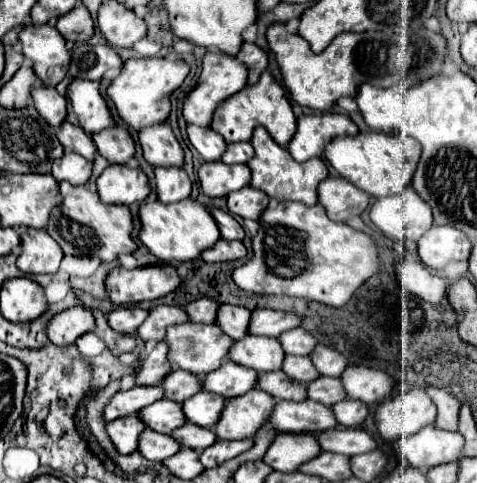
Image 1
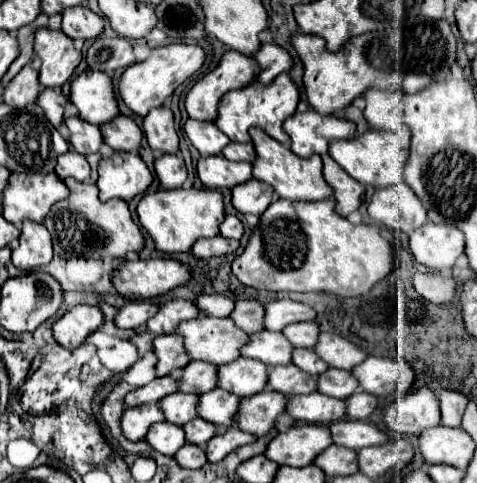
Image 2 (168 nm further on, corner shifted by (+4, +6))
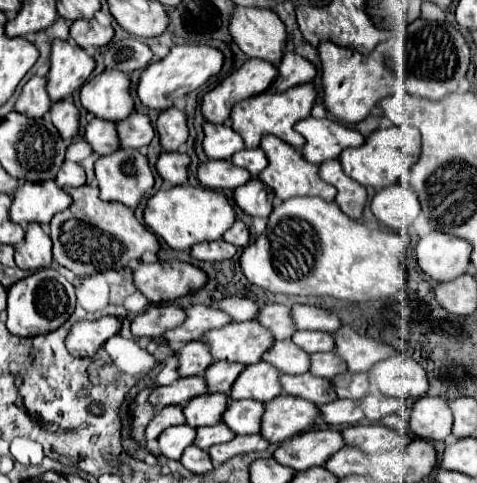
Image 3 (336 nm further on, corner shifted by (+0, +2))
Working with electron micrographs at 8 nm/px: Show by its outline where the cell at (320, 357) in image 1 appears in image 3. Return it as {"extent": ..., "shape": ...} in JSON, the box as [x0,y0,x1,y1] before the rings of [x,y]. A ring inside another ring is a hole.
{"extent":[335,325,395,371],"shape":[[[343,325],[335,333],[335,353],[345,359],[349,371],[369,371],[381,359],[387,359],[395,353],[395,349],[377,339],[359,335],[353,327]]]}

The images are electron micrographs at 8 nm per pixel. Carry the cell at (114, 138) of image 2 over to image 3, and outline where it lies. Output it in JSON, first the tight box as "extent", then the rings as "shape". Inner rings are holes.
{"extent":[117,113,155,149],"shape":[[[131,113],[127,119],[117,121],[117,131],[121,139],[121,147],[131,147],[139,149],[143,145],[149,145],[155,131],[151,125],[151,119],[143,113]]]}

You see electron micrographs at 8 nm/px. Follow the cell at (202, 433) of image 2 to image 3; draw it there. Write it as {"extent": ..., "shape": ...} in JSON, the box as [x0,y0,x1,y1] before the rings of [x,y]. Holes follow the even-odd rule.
{"extent":[195,423,235,451],"shape":[[[223,423],[213,425],[213,427],[199,427],[199,429],[197,429],[195,445],[207,451],[209,447],[219,445],[219,443],[227,443],[227,441],[231,441],[233,437],[235,437],[235,433],[233,433],[227,425],[223,425]]]}

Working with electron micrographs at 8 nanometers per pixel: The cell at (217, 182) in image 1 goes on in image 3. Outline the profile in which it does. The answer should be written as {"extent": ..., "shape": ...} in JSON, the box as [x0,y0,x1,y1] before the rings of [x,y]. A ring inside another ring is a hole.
{"extent":[197,161,251,189],"shape":[[[207,161],[201,163],[197,169],[199,183],[209,189],[237,189],[239,185],[245,185],[245,181],[251,179],[247,169],[235,167],[231,161]]]}

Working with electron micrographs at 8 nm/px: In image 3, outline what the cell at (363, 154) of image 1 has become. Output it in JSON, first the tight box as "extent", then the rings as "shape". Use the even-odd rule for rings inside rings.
{"extent":[339,125,421,189],"shape":[[[391,125],[387,129],[377,129],[373,131],[367,141],[361,147],[347,147],[339,161],[341,167],[345,171],[345,175],[349,175],[351,179],[355,179],[361,185],[369,185],[375,189],[383,189],[385,185],[393,185],[399,183],[403,177],[407,177],[409,169],[413,167],[413,163],[419,159],[421,153],[421,135],[415,127],[397,127]]]}

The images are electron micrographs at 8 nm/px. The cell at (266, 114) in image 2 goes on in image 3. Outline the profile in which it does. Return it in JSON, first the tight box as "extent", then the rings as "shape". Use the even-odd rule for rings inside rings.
{"extent":[231,85,317,151],"shape":[[[301,85],[301,87],[297,87],[293,91],[285,91],[285,93],[267,91],[267,93],[261,93],[257,97],[249,97],[249,99],[243,99],[241,103],[237,103],[231,111],[231,123],[233,123],[231,127],[243,137],[245,147],[249,147],[249,149],[259,147],[261,137],[269,133],[269,135],[277,135],[279,139],[283,139],[285,143],[289,143],[291,147],[301,151],[305,145],[305,137],[299,135],[293,129],[293,125],[311,115],[315,99],[317,99],[317,89],[313,85]]]}

